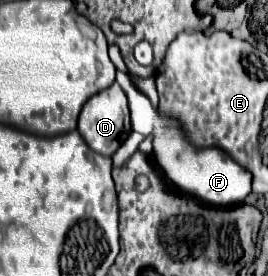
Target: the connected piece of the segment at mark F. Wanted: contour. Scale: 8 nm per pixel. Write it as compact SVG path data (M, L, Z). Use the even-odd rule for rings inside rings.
M117 72L117 82L125 90L129 98L129 110L131 110L131 126L135 132L141 132L145 136L153 136L153 156L163 172L163 176L183 194L189 194L197 198L203 204L217 206L217 208L229 208L241 204L247 194L251 192L251 174L235 164L235 160L225 154L219 148L193 148L187 140L183 140L181 132L175 126L167 126L167 120L159 116L159 112L151 106L151 100L131 82L131 78L125 72Z

